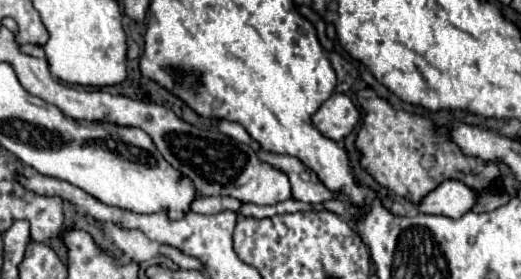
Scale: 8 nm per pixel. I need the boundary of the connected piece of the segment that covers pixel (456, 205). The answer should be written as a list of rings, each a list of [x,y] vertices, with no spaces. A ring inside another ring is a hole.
[[[447,179],[439,183],[435,189],[431,189],[419,203],[415,203],[415,207],[421,213],[433,213],[433,215],[459,219],[461,215],[471,211],[475,201],[477,197],[471,187],[467,187],[461,181]]]

